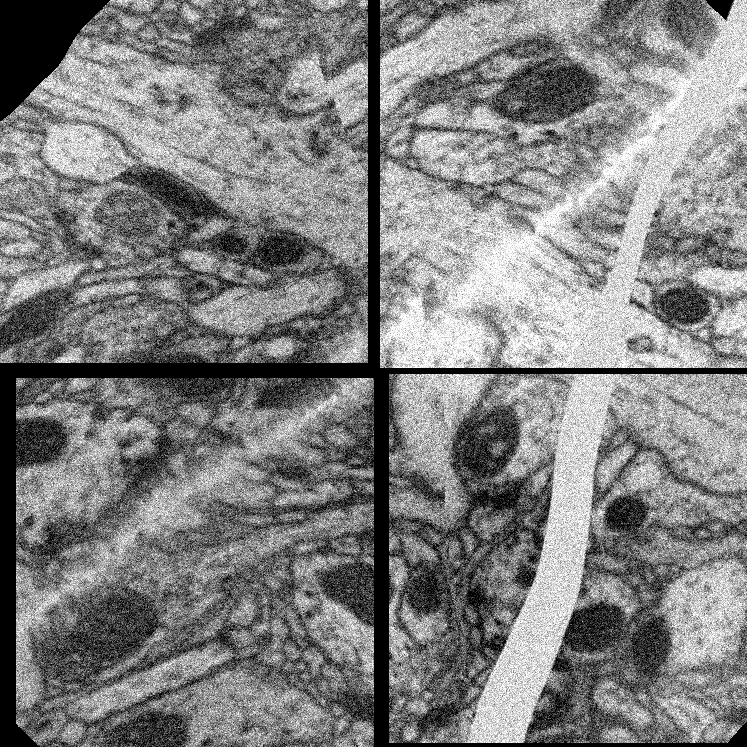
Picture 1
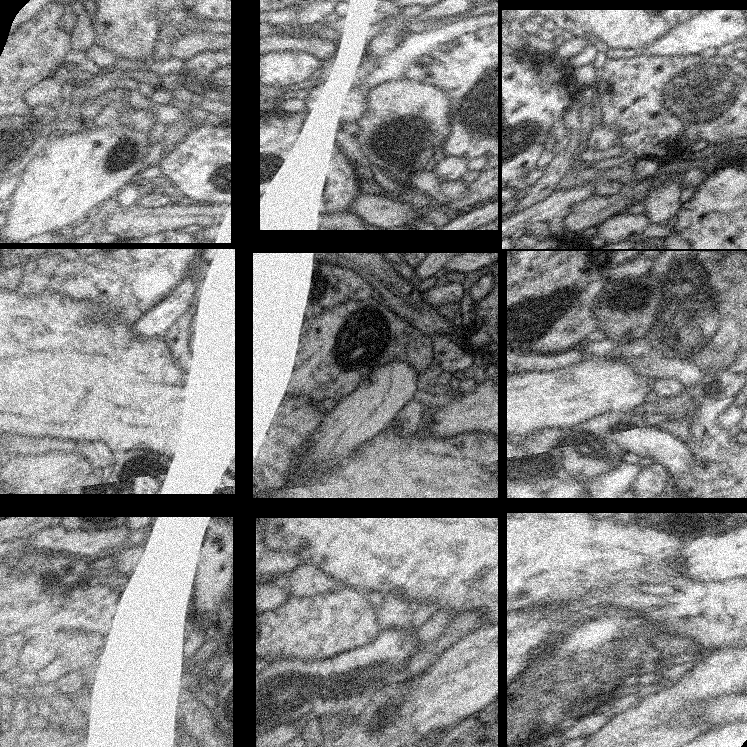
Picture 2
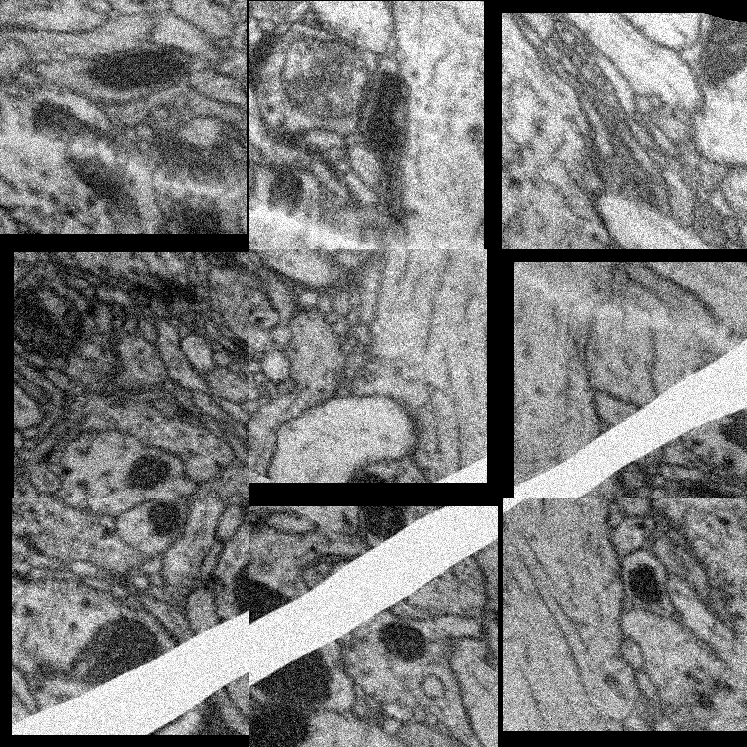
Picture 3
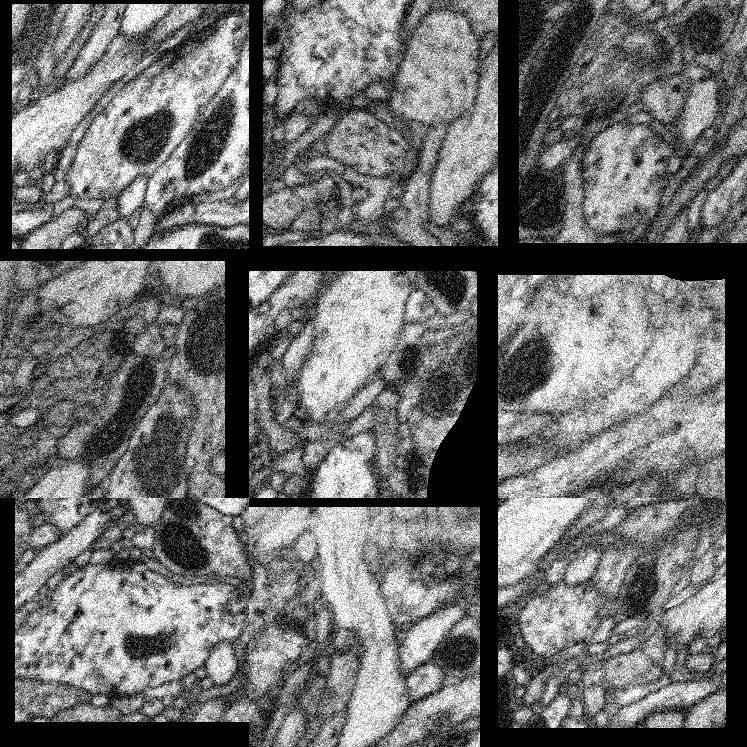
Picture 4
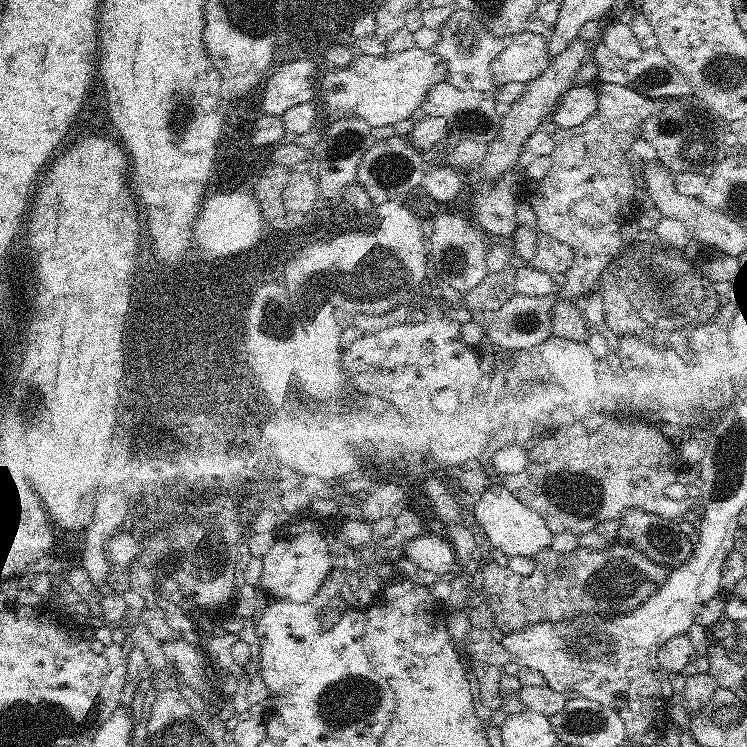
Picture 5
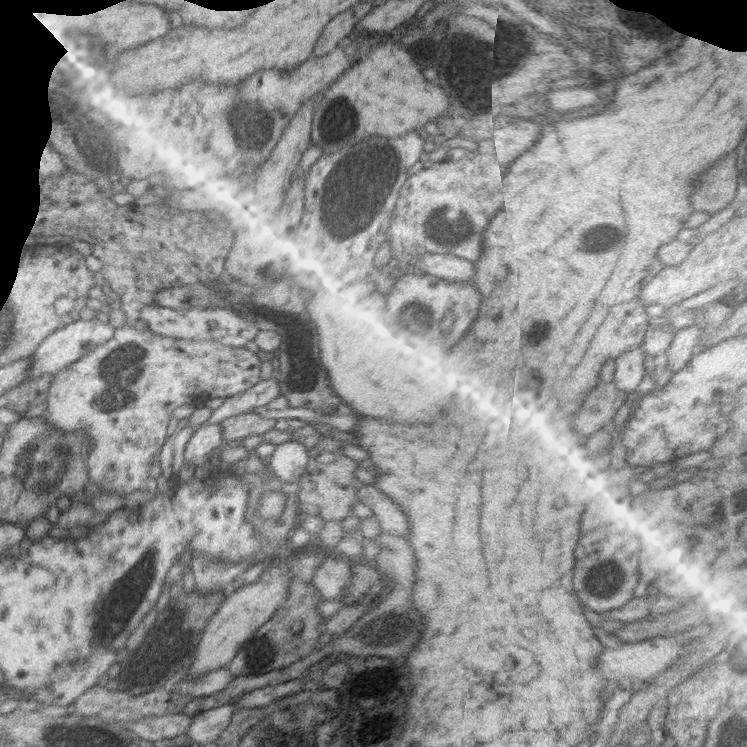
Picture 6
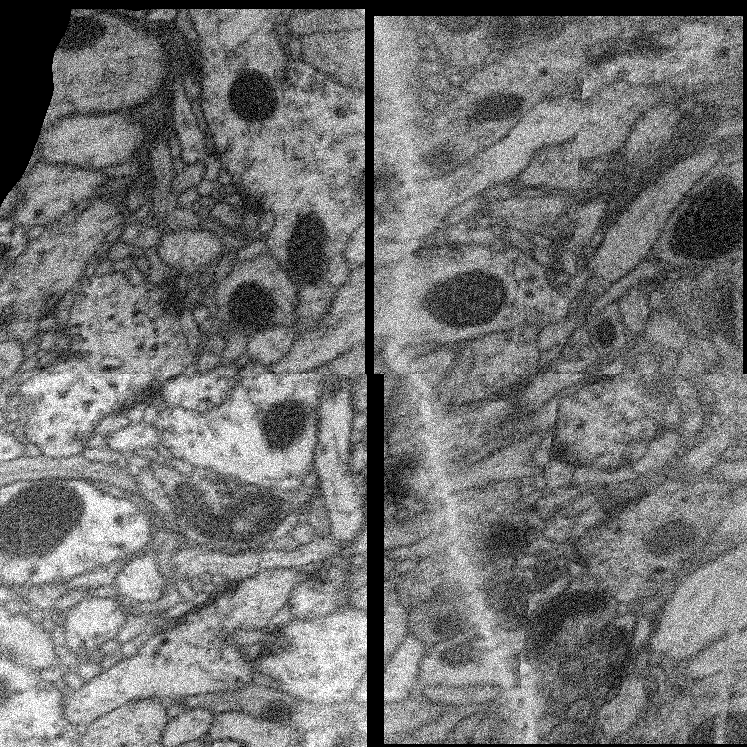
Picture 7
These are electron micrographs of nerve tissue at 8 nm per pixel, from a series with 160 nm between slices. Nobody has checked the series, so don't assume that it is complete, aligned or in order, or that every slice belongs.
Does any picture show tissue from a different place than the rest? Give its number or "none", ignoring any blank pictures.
5

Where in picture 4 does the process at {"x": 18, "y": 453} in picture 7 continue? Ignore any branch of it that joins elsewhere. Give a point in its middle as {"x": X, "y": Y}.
{"x": 719, "y": 201}

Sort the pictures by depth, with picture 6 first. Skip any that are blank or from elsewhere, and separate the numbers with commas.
6, 3, 1, 2, 4, 7

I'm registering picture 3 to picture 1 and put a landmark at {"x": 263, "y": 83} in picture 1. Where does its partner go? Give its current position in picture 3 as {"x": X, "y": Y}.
{"x": 572, "y": 146}

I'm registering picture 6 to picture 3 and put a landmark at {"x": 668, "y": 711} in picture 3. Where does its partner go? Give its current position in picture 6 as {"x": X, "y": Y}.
{"x": 737, "y": 210}

